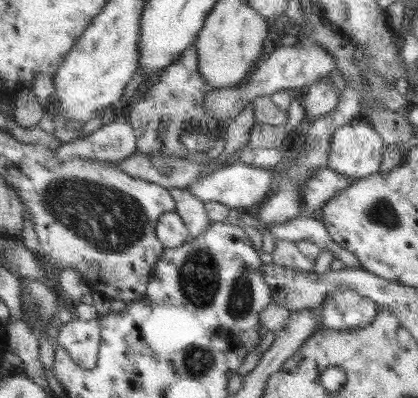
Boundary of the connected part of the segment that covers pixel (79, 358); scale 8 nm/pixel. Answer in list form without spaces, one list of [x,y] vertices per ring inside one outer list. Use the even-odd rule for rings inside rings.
[[[98,318],[91,321],[73,319],[59,327],[59,334],[54,338],[54,343],[63,347],[77,366],[82,369],[94,369],[100,340]]]

